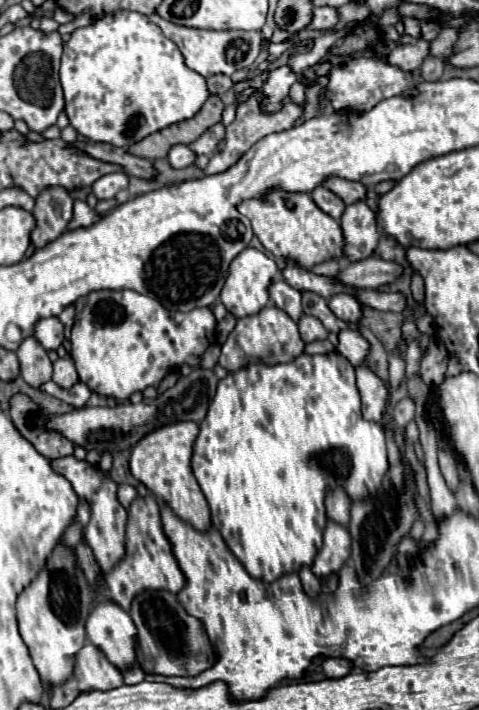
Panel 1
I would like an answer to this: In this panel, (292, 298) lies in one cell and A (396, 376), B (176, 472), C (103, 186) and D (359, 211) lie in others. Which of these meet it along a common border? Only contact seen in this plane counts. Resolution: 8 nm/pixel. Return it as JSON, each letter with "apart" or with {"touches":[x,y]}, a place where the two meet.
{"A":"apart","B":"apart","C":"apart","D":"apart"}

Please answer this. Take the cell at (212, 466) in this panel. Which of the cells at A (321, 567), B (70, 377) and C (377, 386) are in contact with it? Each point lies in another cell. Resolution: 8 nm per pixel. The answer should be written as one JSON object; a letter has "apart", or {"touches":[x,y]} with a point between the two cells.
{"A":{"touches":[321,544]},"B":"apart","C":{"touches":[360,401]}}

